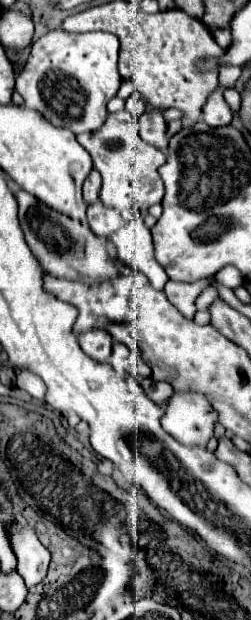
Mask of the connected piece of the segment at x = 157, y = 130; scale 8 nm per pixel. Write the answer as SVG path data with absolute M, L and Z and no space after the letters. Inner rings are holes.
M154 109L154 111L142 113L136 121L138 121L138 127L140 127L140 137L146 143L150 143L150 145L154 145L158 149L168 145L168 139L166 139L166 121L162 117L162 111Z

